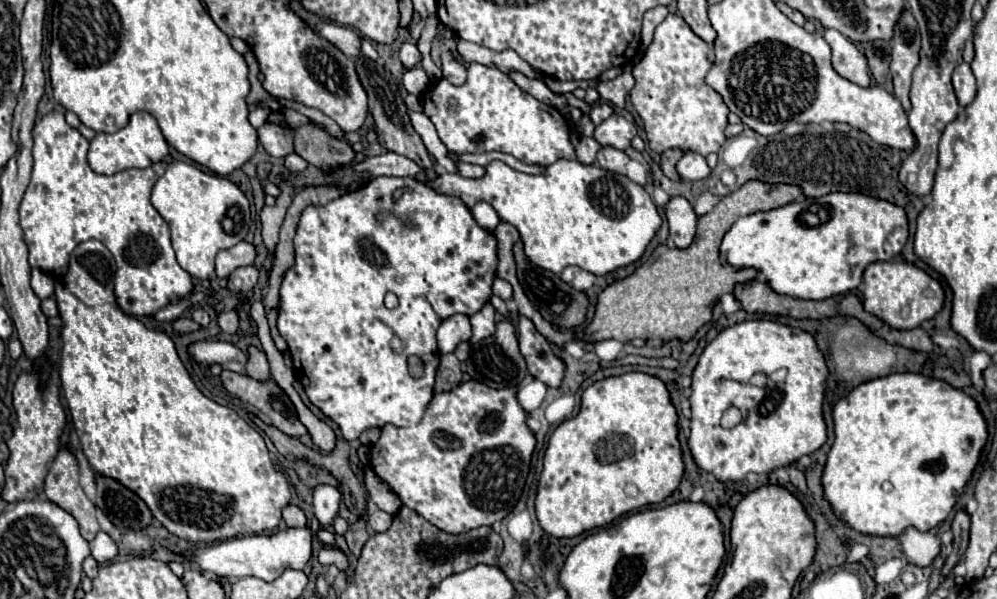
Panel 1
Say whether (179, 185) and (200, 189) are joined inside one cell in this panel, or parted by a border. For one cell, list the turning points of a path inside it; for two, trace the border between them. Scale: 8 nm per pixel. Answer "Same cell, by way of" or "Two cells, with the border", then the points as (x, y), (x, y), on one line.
Same cell, by way of (190, 189)

